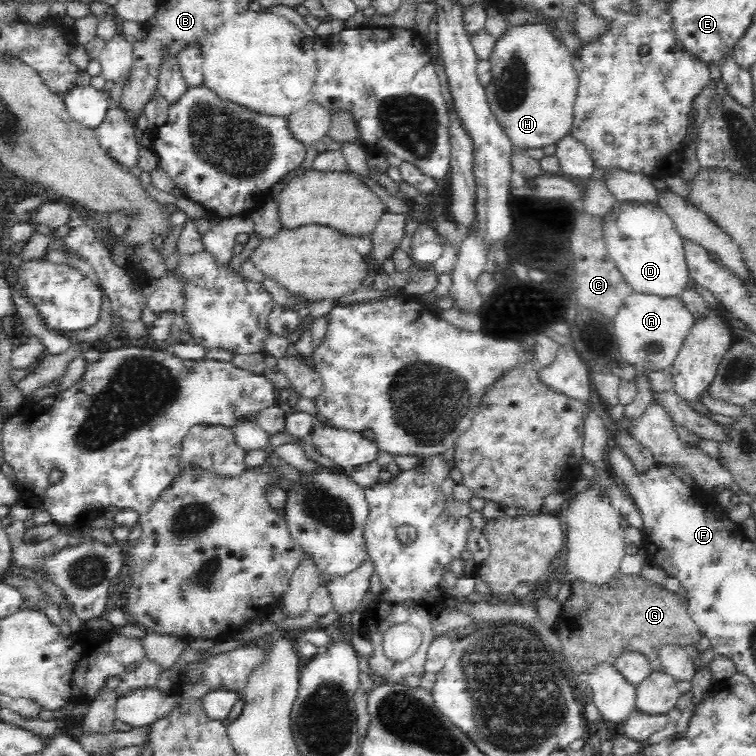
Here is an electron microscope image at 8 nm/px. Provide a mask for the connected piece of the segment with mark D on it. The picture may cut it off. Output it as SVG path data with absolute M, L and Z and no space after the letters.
M616 203L616 212L605 220L606 246L614 263L635 294L681 300L691 278L682 235L660 206Z

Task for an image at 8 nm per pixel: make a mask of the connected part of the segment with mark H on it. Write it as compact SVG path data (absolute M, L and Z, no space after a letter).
M531 23L518 27L510 26L507 33L497 39L491 55L489 60L493 77L488 86L485 86L486 102L500 129L504 131L504 136L510 139L512 152L526 152L530 148L552 146L570 135L579 78L573 66L574 58L564 44L548 31L547 25Z

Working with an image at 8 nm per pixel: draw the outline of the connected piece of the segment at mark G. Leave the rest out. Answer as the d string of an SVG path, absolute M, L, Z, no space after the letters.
M618 571L607 585L596 587L572 581L573 595L562 606L556 622L556 633L564 646L564 654L570 662L571 674L591 671L595 664L604 661L615 664L624 650L639 650L655 664L656 654L664 644L697 645L703 636L687 611L686 597L671 593L664 586L644 579L639 573L625 575Z

